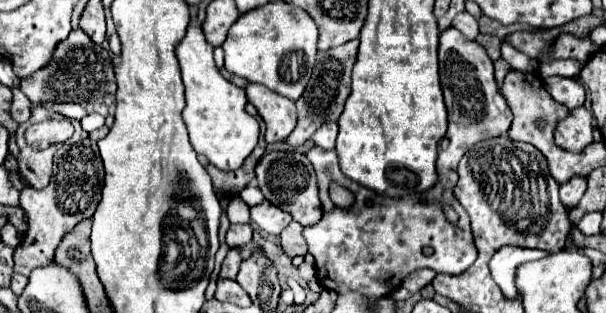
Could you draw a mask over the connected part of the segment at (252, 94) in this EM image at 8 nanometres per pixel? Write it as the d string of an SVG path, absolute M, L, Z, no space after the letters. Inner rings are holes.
M255 83L247 85L245 93L247 93L247 99L257 107L261 119L267 125L267 131L265 131L267 143L285 141L297 125L295 101Z

